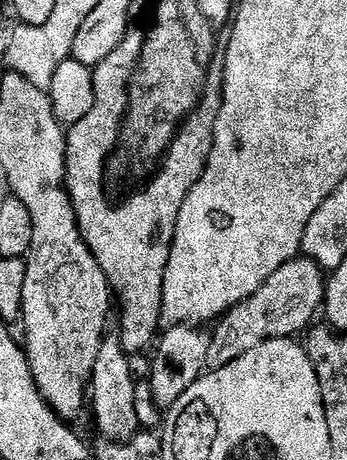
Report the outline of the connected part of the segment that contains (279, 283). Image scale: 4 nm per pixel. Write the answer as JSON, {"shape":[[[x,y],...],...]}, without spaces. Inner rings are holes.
{"shape":[[[297,258],[283,264],[279,271],[275,272],[270,279],[263,284],[260,289],[253,294],[249,300],[243,300],[237,304],[231,312],[223,317],[222,325],[228,333],[224,336],[224,341],[220,344],[220,349],[216,352],[217,365],[229,364],[242,354],[262,346],[267,340],[286,340],[299,337],[299,332],[307,333],[313,327],[316,315],[321,315],[322,309],[326,304],[326,272],[315,260],[307,258]]]}

